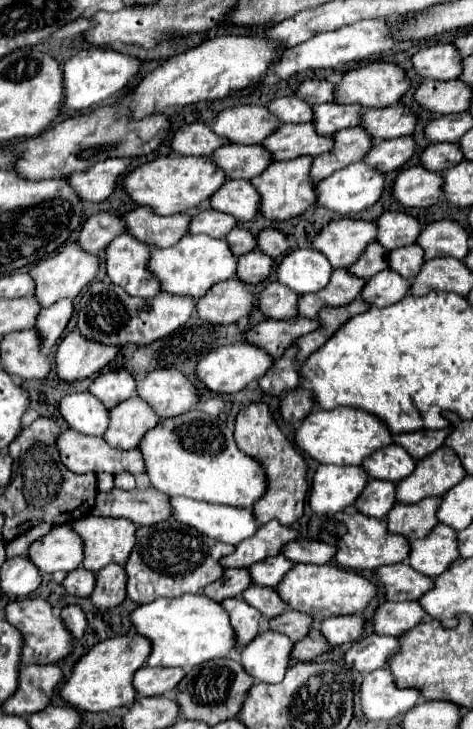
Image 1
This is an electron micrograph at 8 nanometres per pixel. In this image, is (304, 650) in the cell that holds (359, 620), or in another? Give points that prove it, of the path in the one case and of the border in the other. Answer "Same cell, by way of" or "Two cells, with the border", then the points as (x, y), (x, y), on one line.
Two cells, with the border (318, 626), (322, 628), (322, 634), (325, 636), (325, 639), (327, 639), (327, 641), (333, 646)

